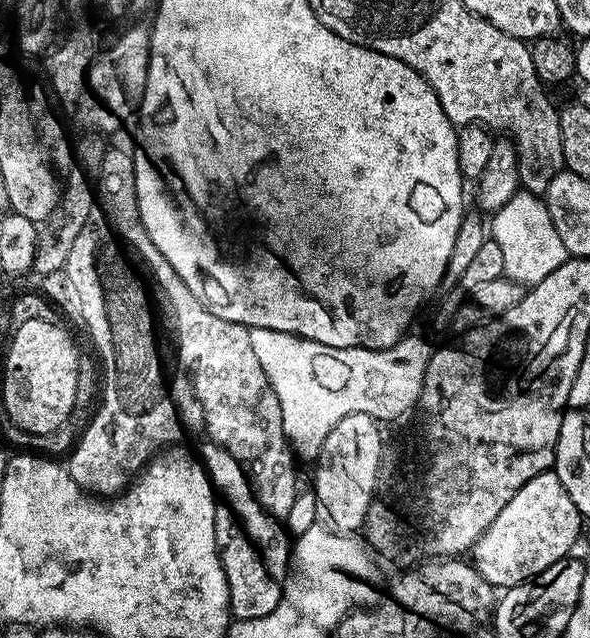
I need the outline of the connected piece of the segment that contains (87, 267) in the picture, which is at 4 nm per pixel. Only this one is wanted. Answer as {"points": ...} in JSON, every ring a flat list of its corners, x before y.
{"points":[[108,147,101,165,101,172,95,189,95,206,91,217,85,222,81,234,77,235,77,240,69,252,65,275,71,283,71,292,75,295,75,300,79,303,79,316,83,319,83,324,87,327,87,332,91,335,91,340,95,343,98,359,101,361,101,398,103,405,99,408,99,413,91,420,91,425,83,432,83,437,79,440,79,445,75,448,75,453,71,456,71,461,66,461,67,473,81,486,84,492,90,492,100,498,110,498,122,493,134,481,137,473,160,451,161,446,171,446,183,435,187,435,197,449,198,455,203,461,203,467,207,469,207,475,211,478,211,486,215,489,217,503,215,505,215,537,219,547,219,557,223,563,225,576,229,582,229,602,231,603,231,614,236,621,256,620,265,618,277,610,277,602,281,602,283,584,287,580,287,566,289,563,289,533,281,523,286,521,289,510,293,507,297,495,295,488,295,464,297,457,291,451,285,434,283,433,283,419,281,418,281,402,277,402,277,394,265,378,265,370,261,370,261,362,257,362,257,354,253,350,251,341,251,329,243,324,229,322,225,318,217,318,209,309,203,307,203,303,191,293,189,286,181,282,177,270,169,266,169,262,153,246,149,234,139,217,139,207,137,206,137,194,135,193,135,156,127,153,123,148]]}

